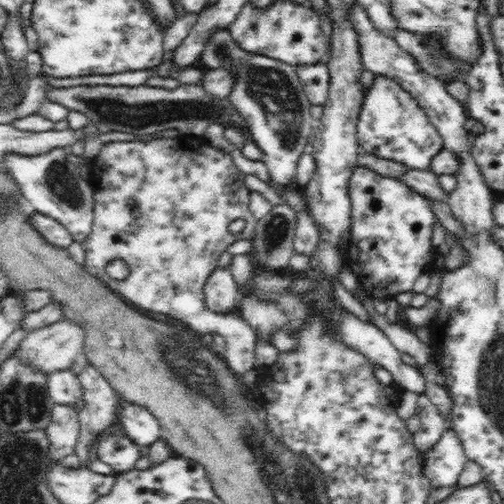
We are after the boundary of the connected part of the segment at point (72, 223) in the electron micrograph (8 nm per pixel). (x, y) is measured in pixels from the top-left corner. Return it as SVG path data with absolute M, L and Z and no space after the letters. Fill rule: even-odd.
M54 148L38 156L20 156L12 152L4 156L1 166L9 179L19 186L21 193L34 206L35 212L61 222L73 240L82 243L92 232L95 190L76 171L76 164L66 159L68 152L68 148Z

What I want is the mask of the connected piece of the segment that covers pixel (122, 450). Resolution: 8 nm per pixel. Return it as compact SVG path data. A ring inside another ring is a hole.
M101 431L94 440L97 458L111 466L116 474L134 469L134 464L142 456L139 445L132 444L126 435Z

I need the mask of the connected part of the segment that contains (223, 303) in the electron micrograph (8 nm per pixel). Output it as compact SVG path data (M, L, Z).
M218 267L208 276L204 284L205 303L216 313L232 312L239 302L239 290L233 274L226 268Z

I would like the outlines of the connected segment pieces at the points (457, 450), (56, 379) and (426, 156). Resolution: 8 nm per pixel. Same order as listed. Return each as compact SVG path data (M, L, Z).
M445 428L434 448L422 454L424 476L435 489L454 486L467 459L459 435Z
M71 369L48 374L46 386L55 404L73 404L78 412L84 406L80 381Z
M380 75L375 76L374 83L366 90L356 137L361 152L377 158L395 160L416 170L429 170L430 160L444 149L444 139L430 123L426 112L419 106L417 100L414 100L414 97L394 80Z

